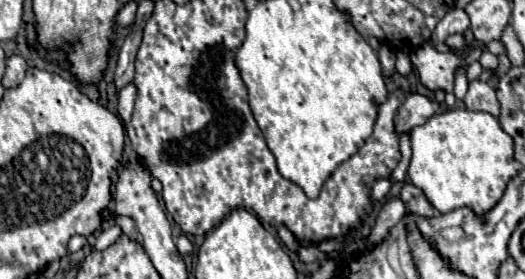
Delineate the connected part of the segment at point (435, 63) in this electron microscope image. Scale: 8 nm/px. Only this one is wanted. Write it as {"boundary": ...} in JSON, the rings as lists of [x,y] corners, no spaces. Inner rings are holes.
{"boundary":[[[426,43],[420,49],[416,49],[410,55],[410,59],[420,73],[422,85],[426,85],[432,91],[436,91],[436,89],[452,91],[454,71],[460,65],[460,59],[454,55],[452,49],[446,53],[438,53],[432,45]]]}

